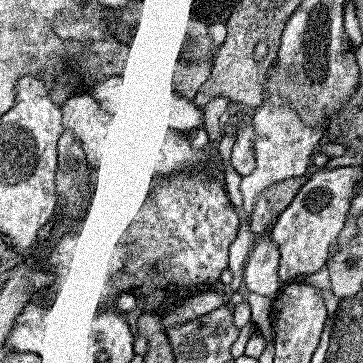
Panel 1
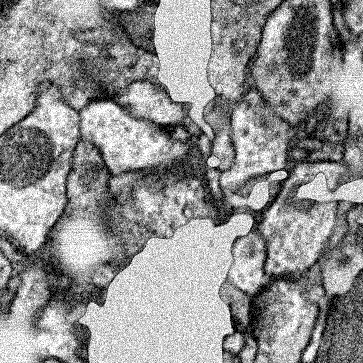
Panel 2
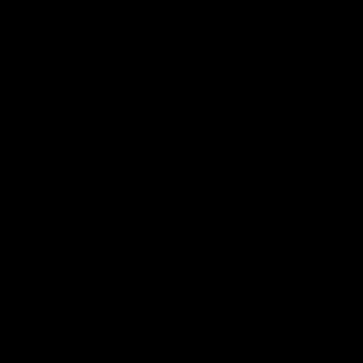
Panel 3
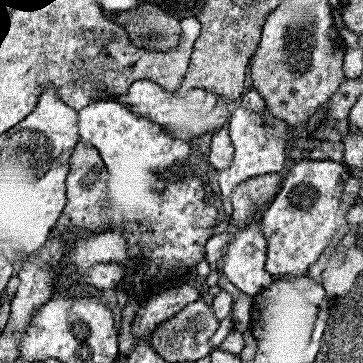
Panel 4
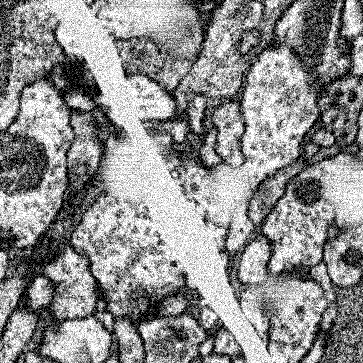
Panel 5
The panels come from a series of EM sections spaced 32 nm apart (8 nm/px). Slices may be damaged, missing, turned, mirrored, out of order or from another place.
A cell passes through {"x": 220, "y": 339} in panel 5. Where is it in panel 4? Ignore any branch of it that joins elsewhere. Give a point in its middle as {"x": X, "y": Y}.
{"x": 234, "y": 344}

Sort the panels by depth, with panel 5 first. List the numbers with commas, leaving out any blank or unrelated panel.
5, 1, 2, 4

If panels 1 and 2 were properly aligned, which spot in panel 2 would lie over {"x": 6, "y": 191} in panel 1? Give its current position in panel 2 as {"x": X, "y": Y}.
{"x": 15, "y": 193}

